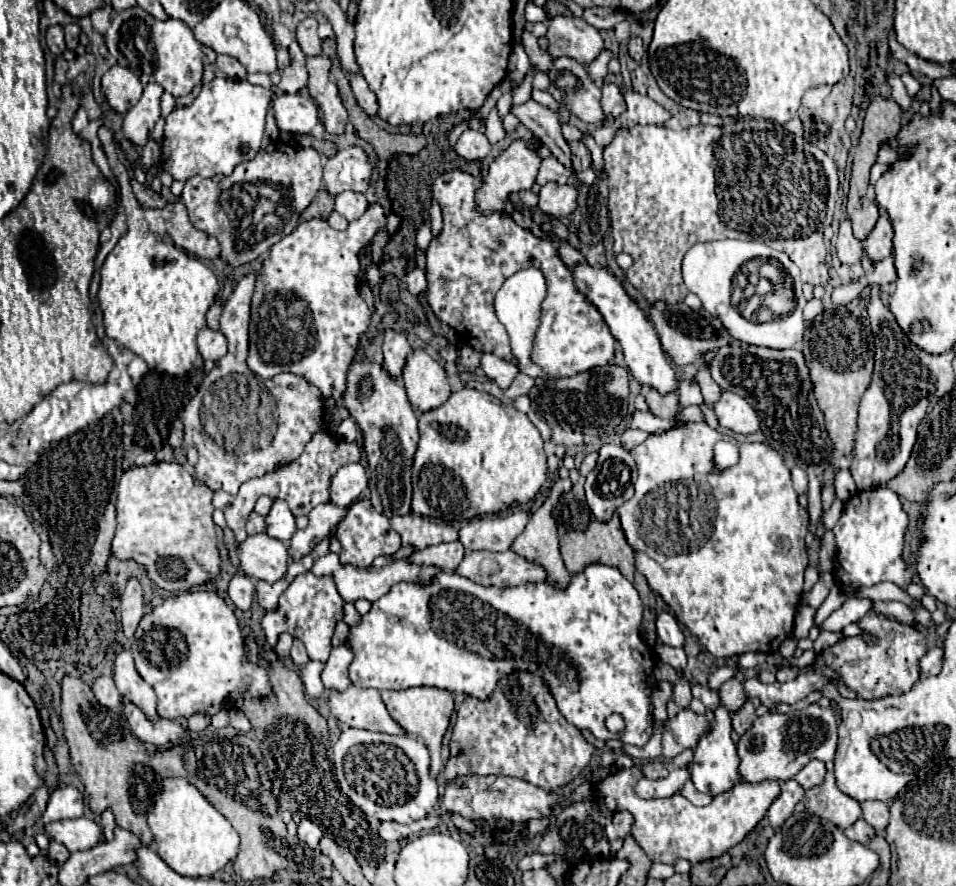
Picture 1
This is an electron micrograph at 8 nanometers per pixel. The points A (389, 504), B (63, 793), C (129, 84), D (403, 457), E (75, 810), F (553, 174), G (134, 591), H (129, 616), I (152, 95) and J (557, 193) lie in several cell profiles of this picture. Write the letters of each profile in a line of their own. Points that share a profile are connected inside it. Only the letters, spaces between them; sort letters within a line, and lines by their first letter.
A D
B E
C
F
G H
I
J

